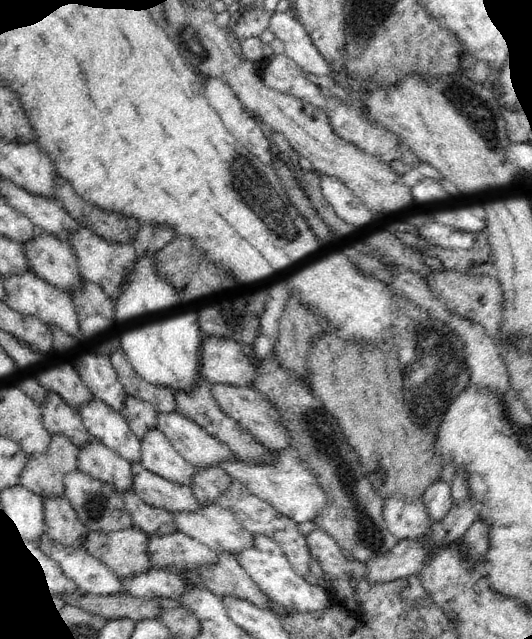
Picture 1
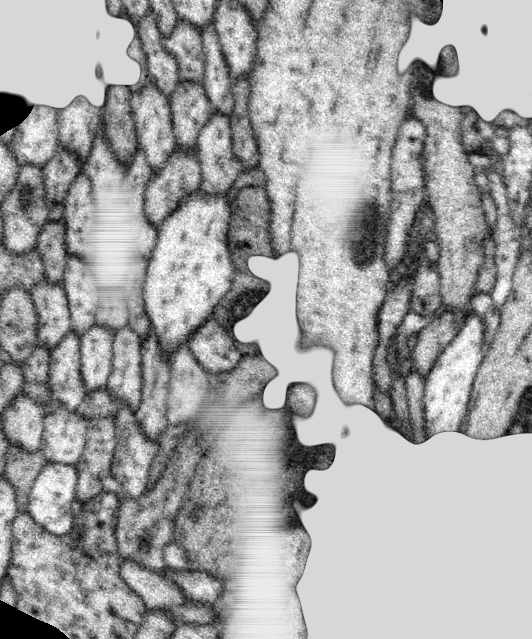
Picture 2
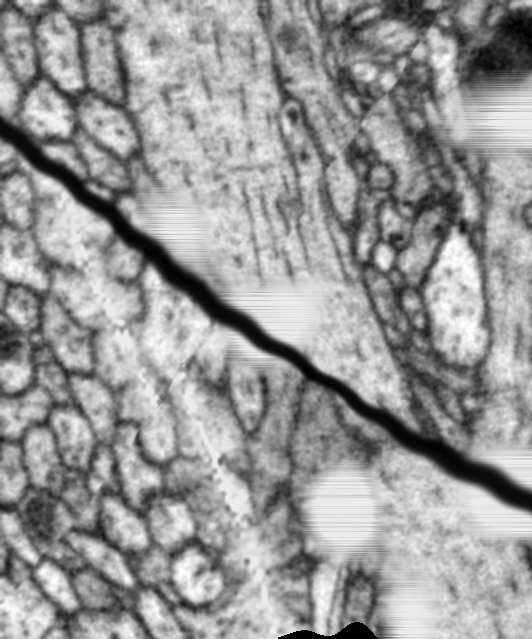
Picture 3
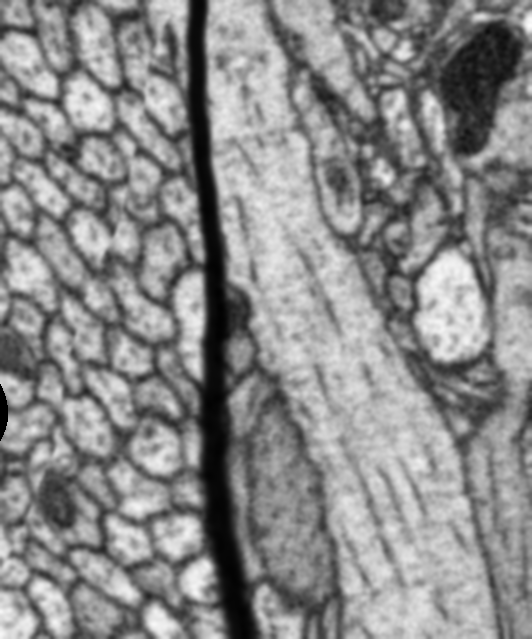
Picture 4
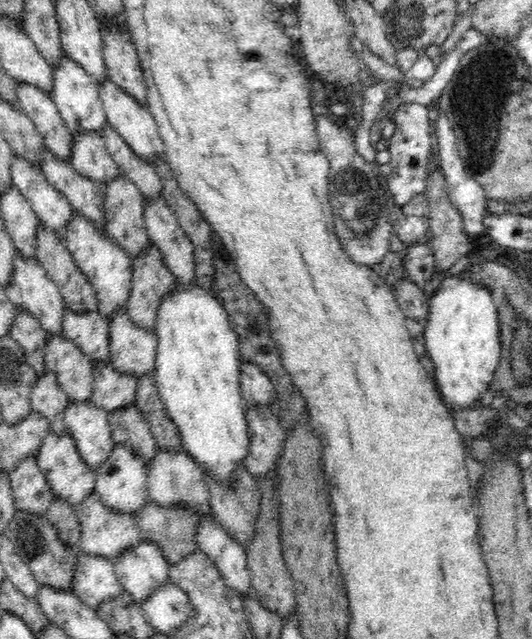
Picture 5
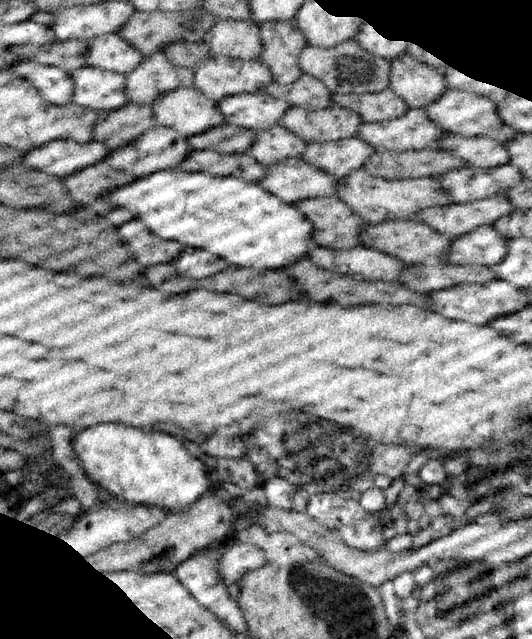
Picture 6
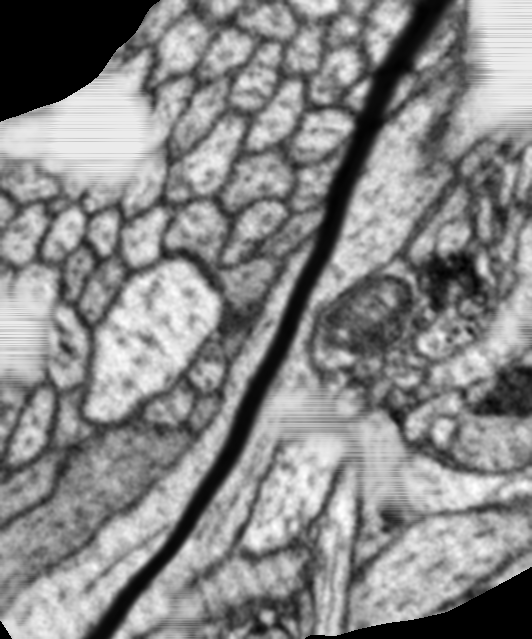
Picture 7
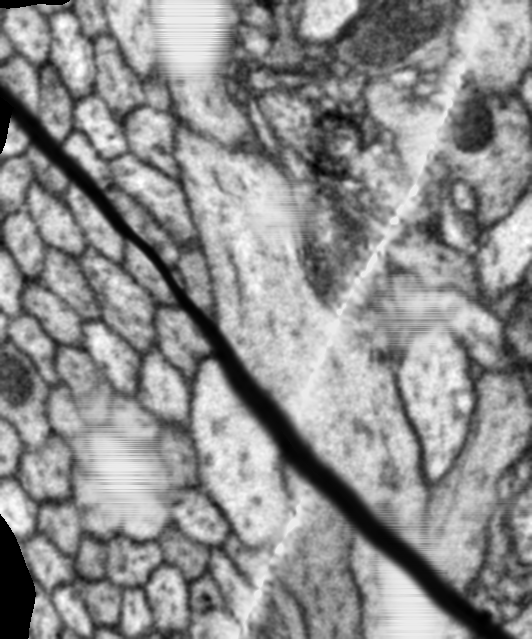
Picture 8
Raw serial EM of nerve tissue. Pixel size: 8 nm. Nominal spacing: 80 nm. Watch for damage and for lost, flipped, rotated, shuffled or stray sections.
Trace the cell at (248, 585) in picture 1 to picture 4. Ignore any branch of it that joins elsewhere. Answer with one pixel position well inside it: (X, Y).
(156, 578)

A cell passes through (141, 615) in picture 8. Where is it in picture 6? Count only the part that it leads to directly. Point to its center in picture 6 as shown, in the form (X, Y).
(109, 52)

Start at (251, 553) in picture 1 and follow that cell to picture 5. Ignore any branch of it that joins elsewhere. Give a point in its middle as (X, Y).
(168, 608)

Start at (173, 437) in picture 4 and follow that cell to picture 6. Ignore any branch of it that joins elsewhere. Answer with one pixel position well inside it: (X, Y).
(189, 113)

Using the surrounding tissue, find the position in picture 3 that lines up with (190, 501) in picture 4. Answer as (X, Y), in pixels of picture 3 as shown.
(183, 504)

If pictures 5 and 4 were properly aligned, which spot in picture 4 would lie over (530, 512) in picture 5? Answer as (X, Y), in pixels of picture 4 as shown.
(527, 497)

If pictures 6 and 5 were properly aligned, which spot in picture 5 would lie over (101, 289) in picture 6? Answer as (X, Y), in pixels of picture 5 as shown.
(326, 475)

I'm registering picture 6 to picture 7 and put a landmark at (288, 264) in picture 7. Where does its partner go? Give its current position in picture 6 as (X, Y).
(331, 300)

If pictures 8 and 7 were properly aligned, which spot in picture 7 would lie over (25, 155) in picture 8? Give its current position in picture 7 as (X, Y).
(288, 29)

